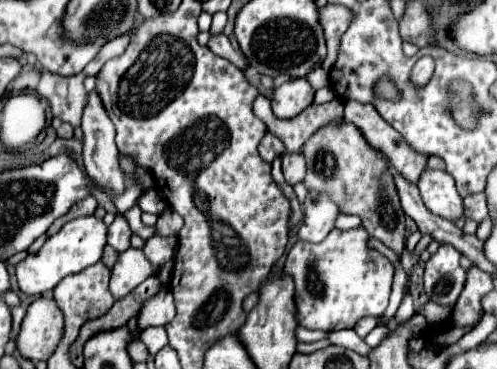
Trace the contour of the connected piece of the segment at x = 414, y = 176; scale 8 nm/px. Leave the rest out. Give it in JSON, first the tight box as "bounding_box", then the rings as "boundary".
{"bounding_box":[344,101,430,183],"boundary":[[[356,101],[346,103],[344,119],[346,119],[348,123],[356,125],[356,129],[360,129],[362,137],[368,141],[368,145],[370,145],[372,149],[380,151],[380,153],[390,161],[390,165],[392,165],[402,177],[406,177],[406,179],[412,181],[412,183],[418,181],[420,173],[426,169],[426,163],[428,163],[428,157],[430,157],[430,155],[426,155],[426,153],[416,153],[416,149],[412,149],[412,145],[406,145],[404,137],[400,137],[400,133],[398,133],[396,129],[392,129],[392,127],[378,115],[378,111],[374,109],[372,103],[366,103],[366,105],[356,103]]]}

